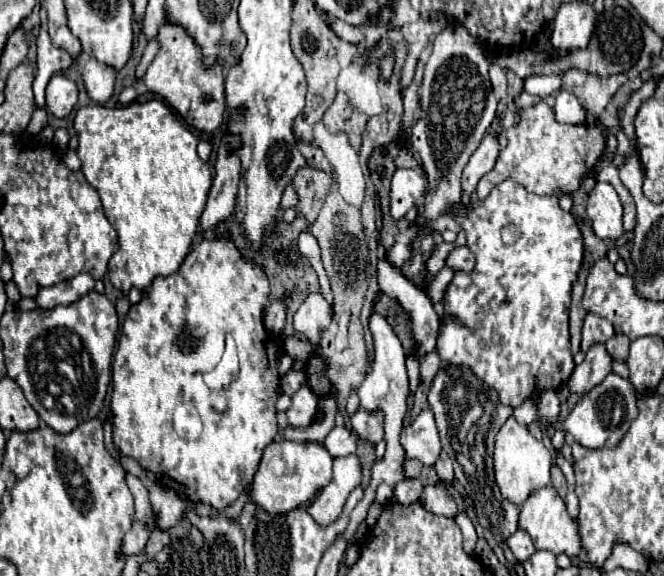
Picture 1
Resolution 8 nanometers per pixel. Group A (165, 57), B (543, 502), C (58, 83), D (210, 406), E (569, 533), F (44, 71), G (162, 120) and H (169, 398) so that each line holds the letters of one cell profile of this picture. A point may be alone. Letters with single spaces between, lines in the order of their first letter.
A
B E
C
D H
F
G

